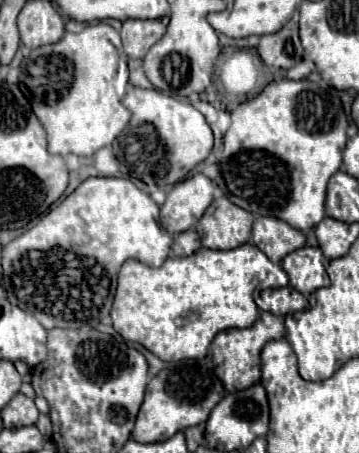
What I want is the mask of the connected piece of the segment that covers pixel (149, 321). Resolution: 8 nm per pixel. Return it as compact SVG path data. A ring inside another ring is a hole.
M243 244L233 250L209 250L201 248L199 252L185 258L169 258L163 266L153 268L139 260L127 260L119 272L119 284L113 300L113 328L131 342L145 346L163 362L185 360L185 358L205 358L209 344L215 334L227 328L251 328L259 316L259 308L253 295L257 291L287 286L289 276L281 266L273 264L257 246Z

